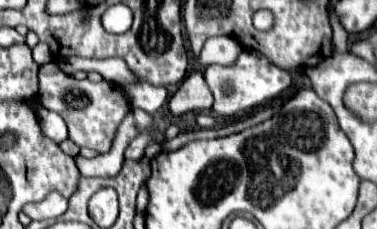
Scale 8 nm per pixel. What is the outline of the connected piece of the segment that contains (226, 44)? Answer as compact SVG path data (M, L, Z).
M212 36L202 48L198 56L198 64L200 66L210 66L210 64L230 66L238 58L240 50L242 50L240 44L232 36Z

